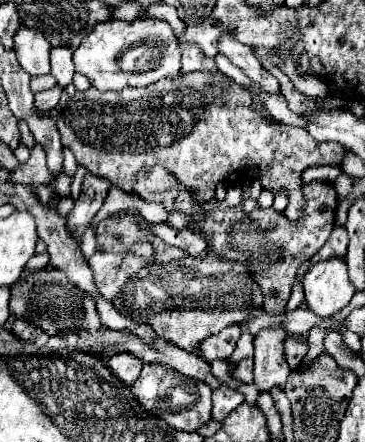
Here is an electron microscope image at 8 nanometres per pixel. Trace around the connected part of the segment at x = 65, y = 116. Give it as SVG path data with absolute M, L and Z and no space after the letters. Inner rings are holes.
M185 73L177 81L157 81L149 87L129 87L123 91L97 91L89 87L83 93L75 93L67 99L57 115L57 129L61 141L73 151L77 163L107 177L113 185L131 191L133 173L141 167L165 165L181 183L195 189L197 201L209 201L215 191L215 183L235 183L239 179L255 177L263 183L263 189L271 193L287 191L289 207L285 215L297 219L301 215L301 173L313 165L337 165L343 159L343 147L337 143L317 143L305 129L289 125L269 125L261 115L251 109L251 95L233 79L223 73Z

